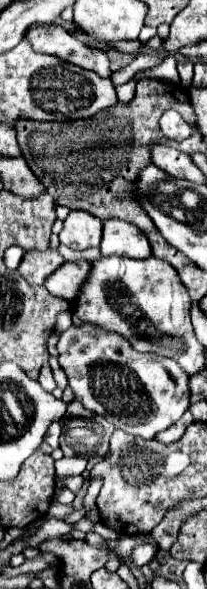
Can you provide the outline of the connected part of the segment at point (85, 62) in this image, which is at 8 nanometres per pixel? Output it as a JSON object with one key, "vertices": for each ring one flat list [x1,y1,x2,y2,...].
{"vertices":[[61,24,33,26,27,30,25,36,29,36,33,50,41,54,53,54,65,62,73,62,75,66,81,66,85,70,93,70,103,78,111,76,107,54,103,50,89,50,73,36,69,36,69,32]]}

